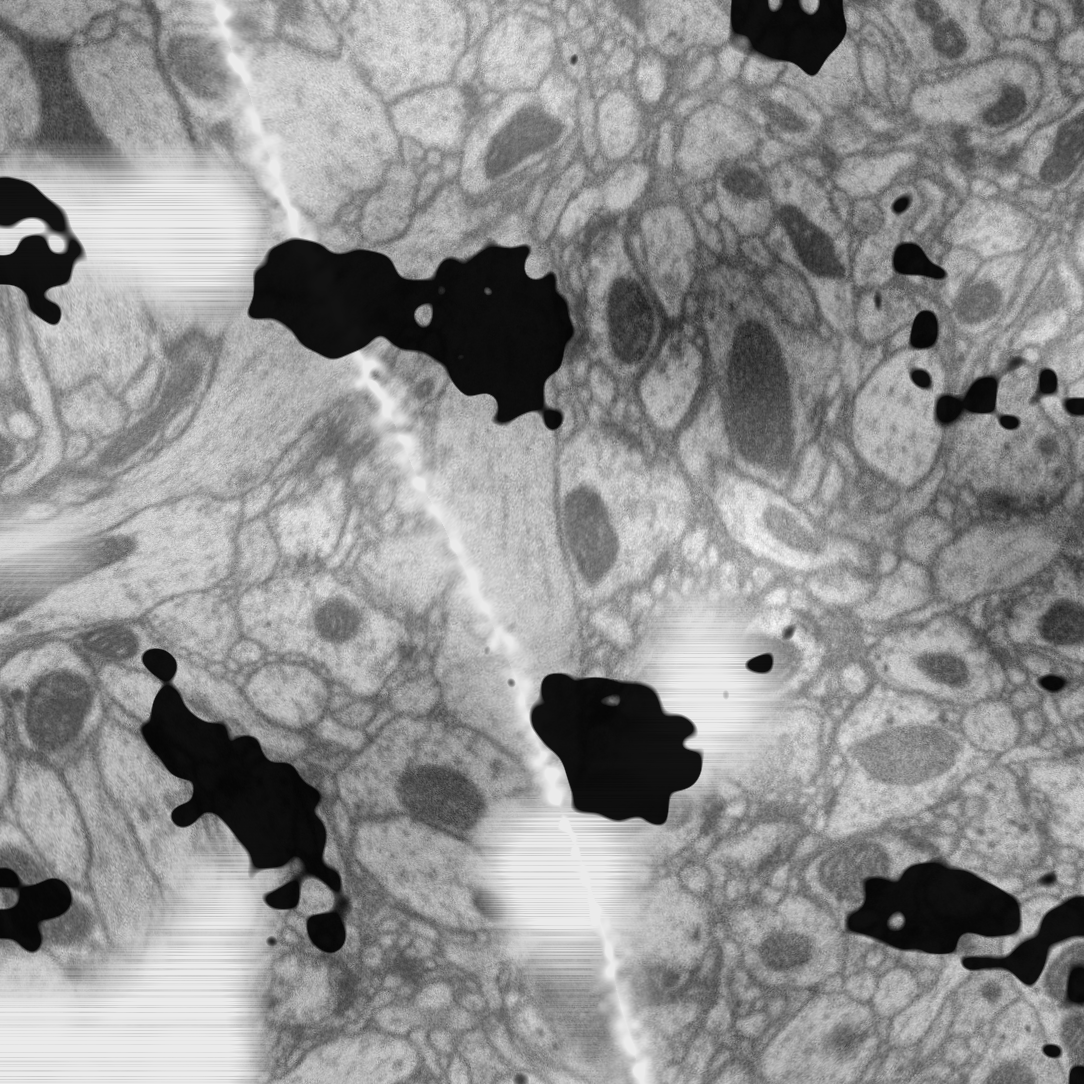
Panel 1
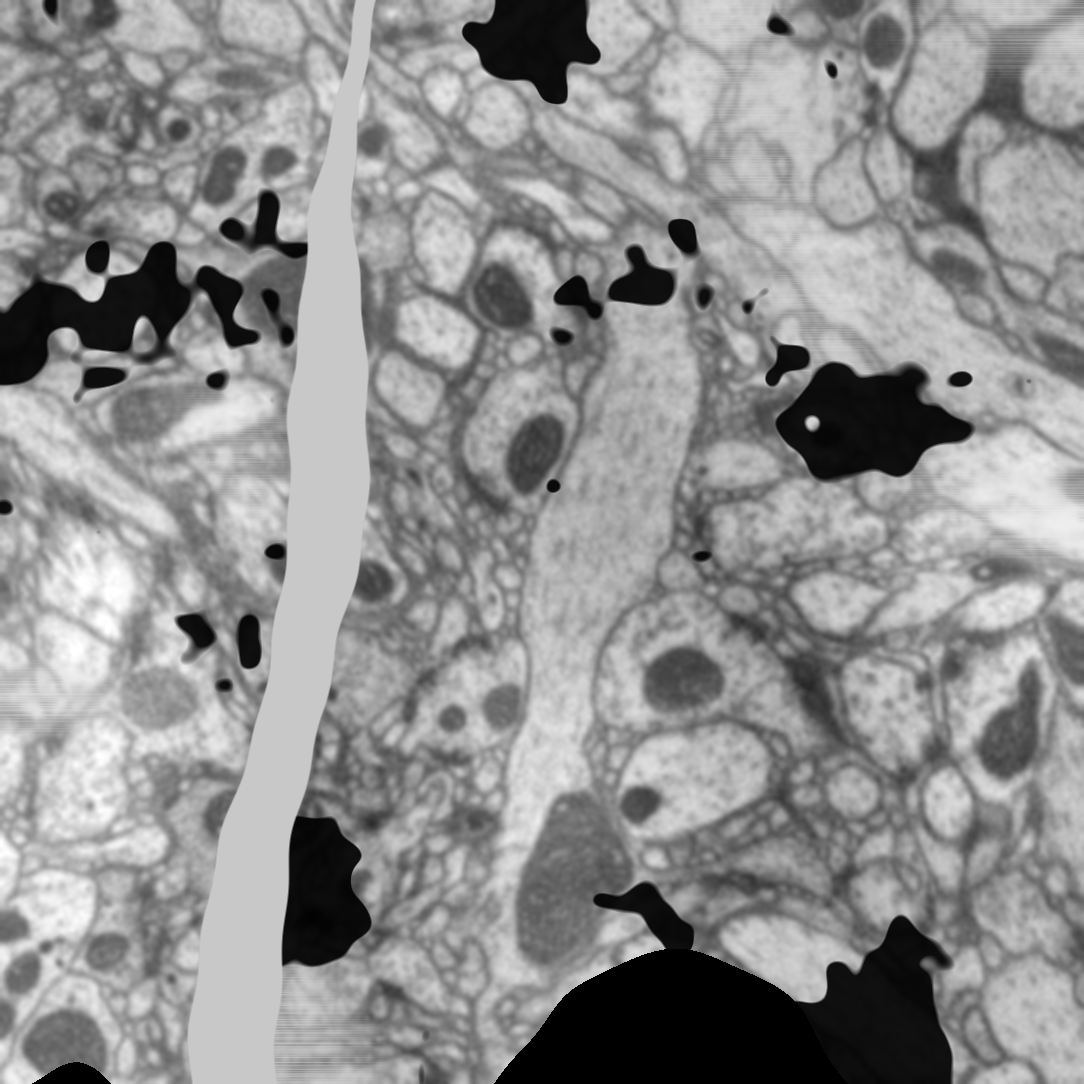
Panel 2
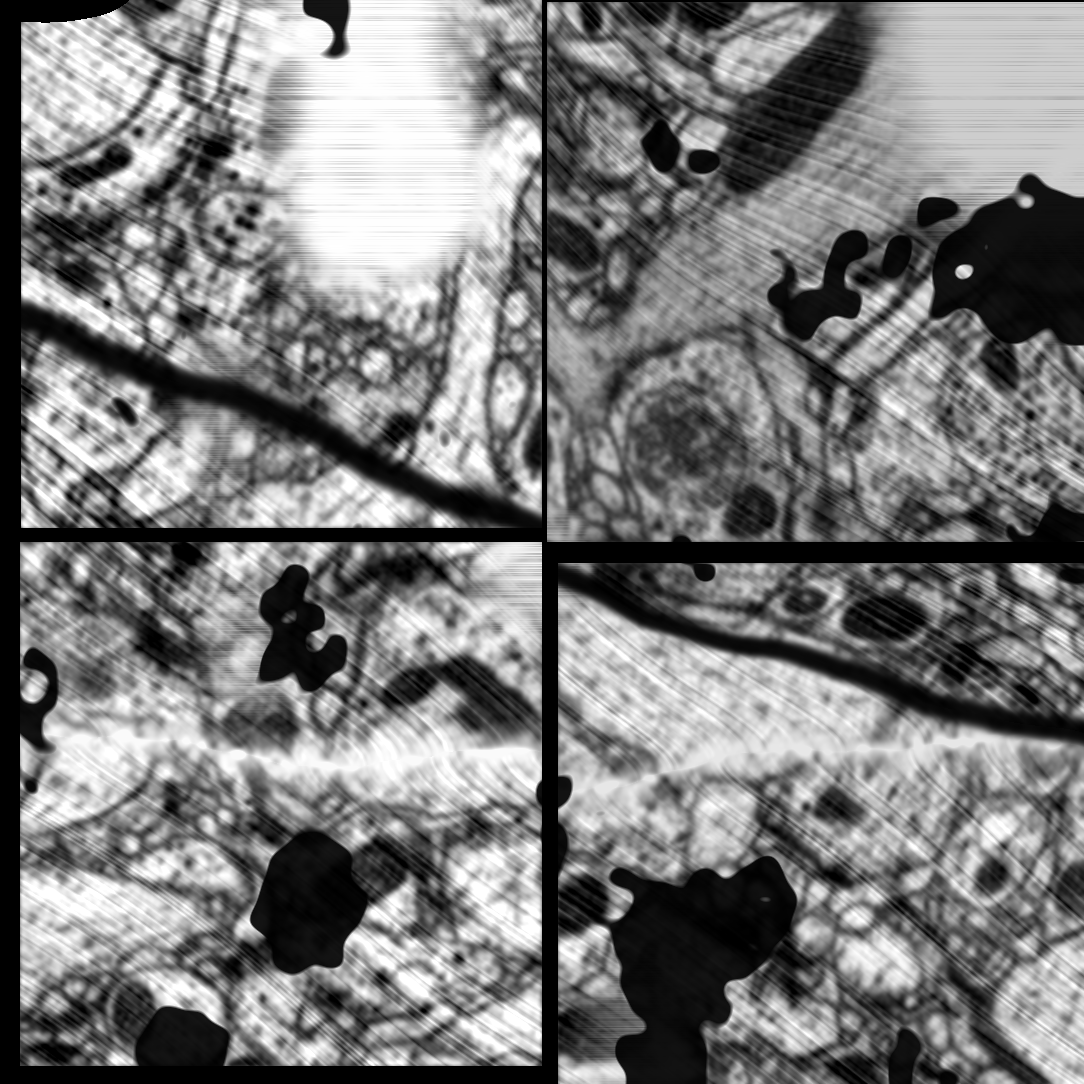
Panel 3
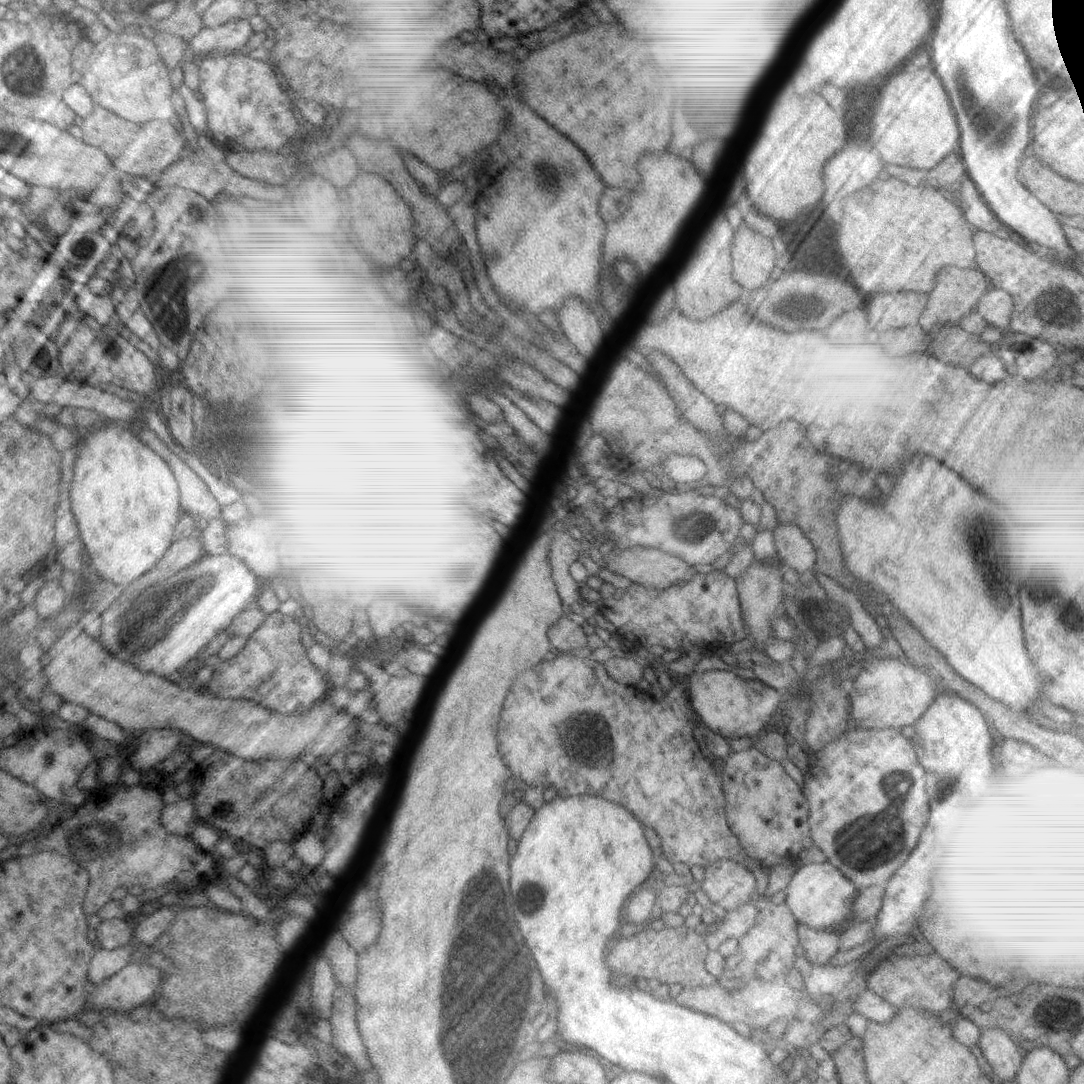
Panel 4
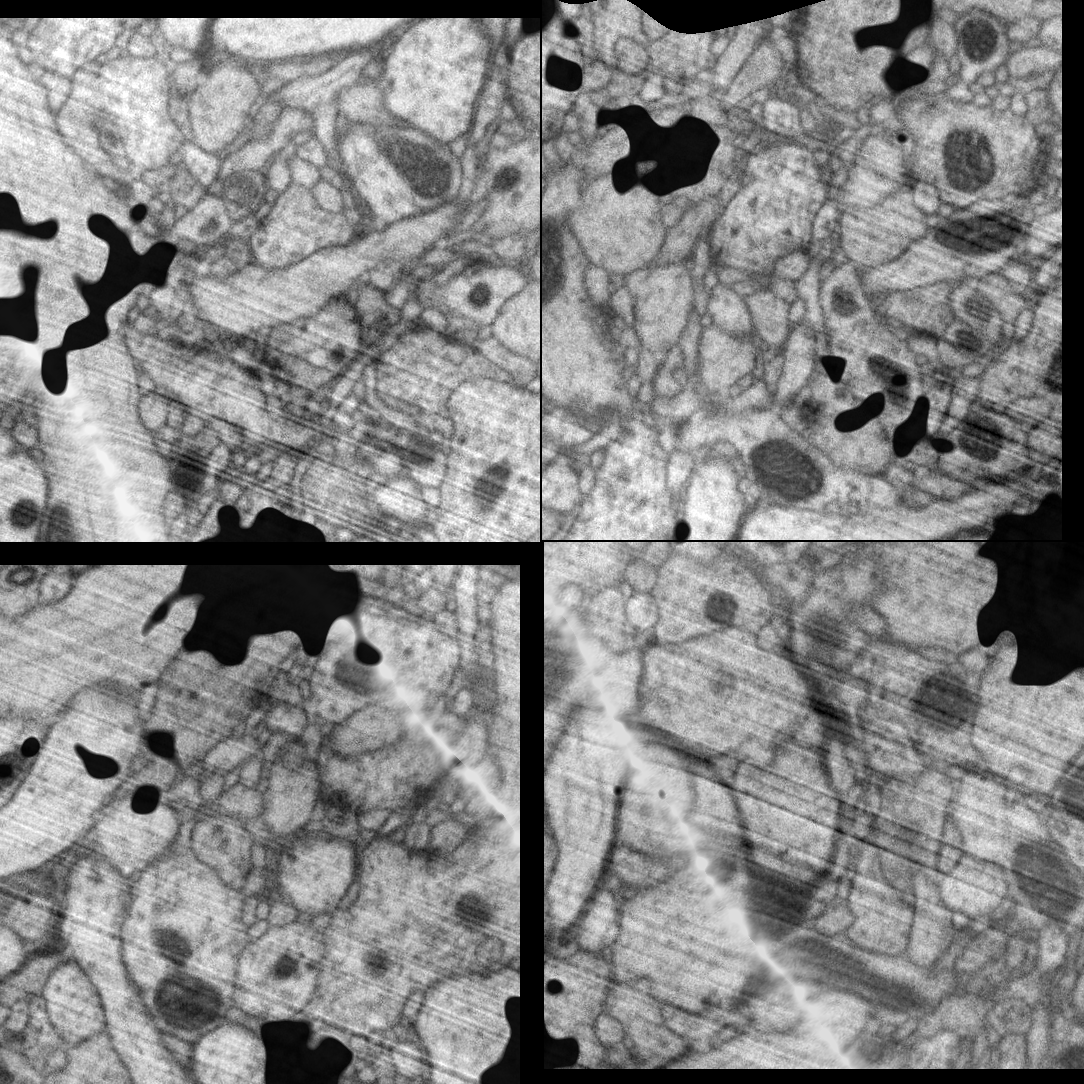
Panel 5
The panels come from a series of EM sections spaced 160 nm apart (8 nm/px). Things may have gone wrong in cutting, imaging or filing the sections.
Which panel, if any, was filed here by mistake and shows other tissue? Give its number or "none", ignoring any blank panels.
3

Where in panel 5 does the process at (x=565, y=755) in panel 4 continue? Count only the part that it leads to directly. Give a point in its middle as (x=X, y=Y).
(x=418, y=918)

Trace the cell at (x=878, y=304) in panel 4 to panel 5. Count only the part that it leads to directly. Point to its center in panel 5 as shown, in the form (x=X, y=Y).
(x=709, y=1024)

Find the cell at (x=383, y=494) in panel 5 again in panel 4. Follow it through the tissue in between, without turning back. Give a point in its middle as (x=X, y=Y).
(x=135, y=986)

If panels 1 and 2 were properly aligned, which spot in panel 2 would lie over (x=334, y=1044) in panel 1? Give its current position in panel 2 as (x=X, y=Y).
(x=848, y=955)

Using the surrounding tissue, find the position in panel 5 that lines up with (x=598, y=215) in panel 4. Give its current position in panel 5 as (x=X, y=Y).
(x=1048, y=812)

